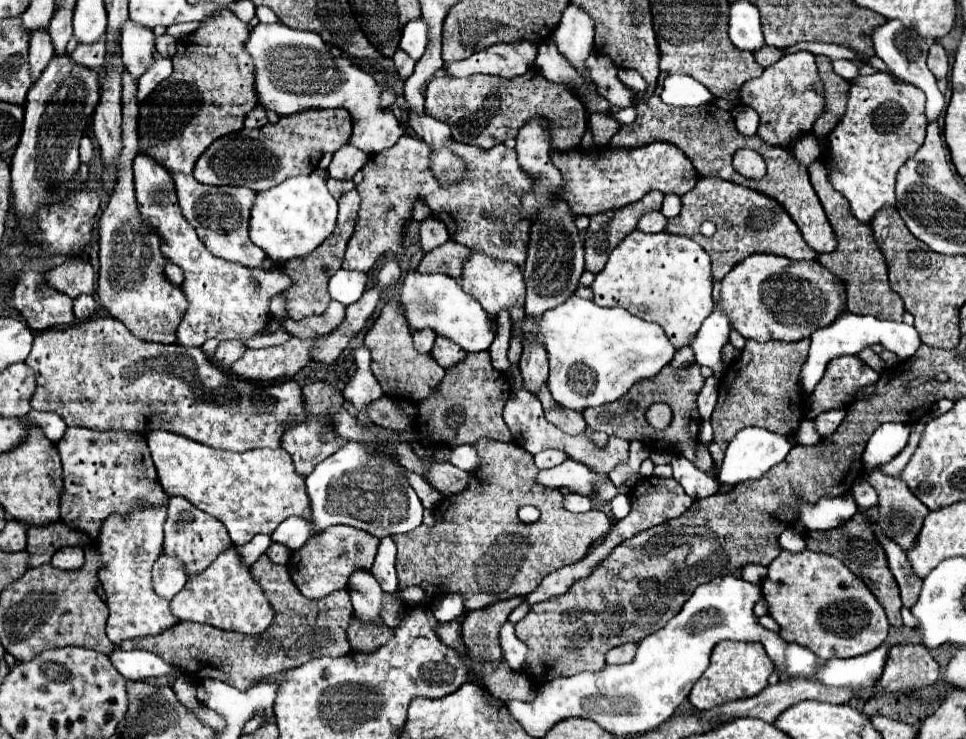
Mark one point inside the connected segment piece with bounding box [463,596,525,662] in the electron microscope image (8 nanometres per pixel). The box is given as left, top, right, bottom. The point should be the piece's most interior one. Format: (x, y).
(481, 627)

